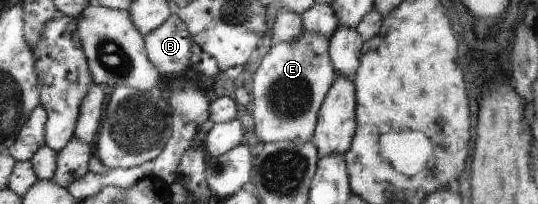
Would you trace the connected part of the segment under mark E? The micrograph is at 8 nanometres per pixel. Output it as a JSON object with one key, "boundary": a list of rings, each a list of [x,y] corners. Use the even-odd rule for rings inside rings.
{"boundary":[[[302,31],[291,43],[271,46],[260,61],[250,87],[254,133],[264,143],[309,143],[318,123],[320,107],[335,76],[330,39],[321,33]]]}

